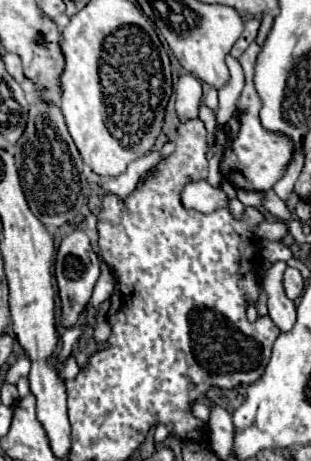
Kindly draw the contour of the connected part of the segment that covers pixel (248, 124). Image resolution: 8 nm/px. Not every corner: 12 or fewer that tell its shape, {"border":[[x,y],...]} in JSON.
{"border":[[261,48],[239,58],[245,72],[239,136],[221,172],[237,188],[267,192],[293,158],[293,142],[259,122],[253,82]]}

